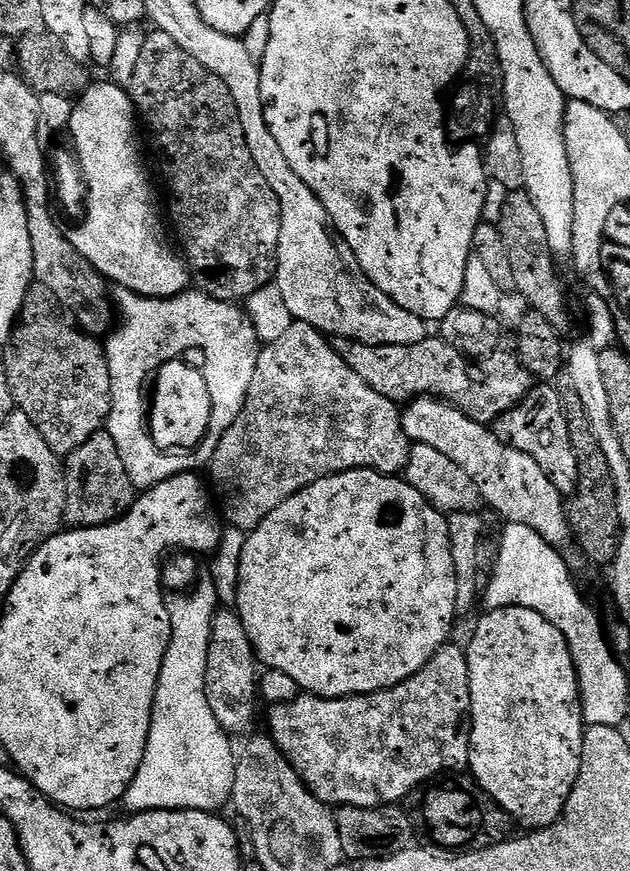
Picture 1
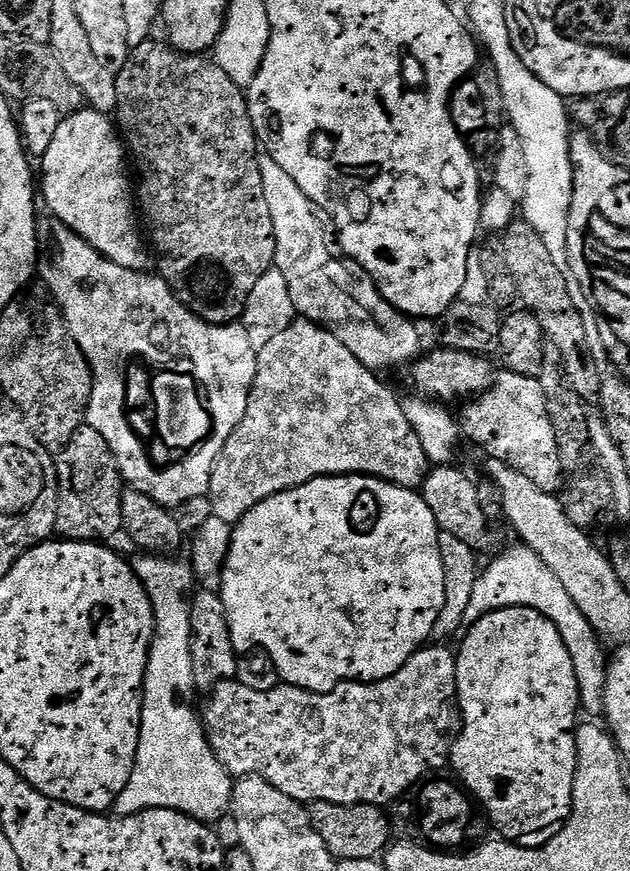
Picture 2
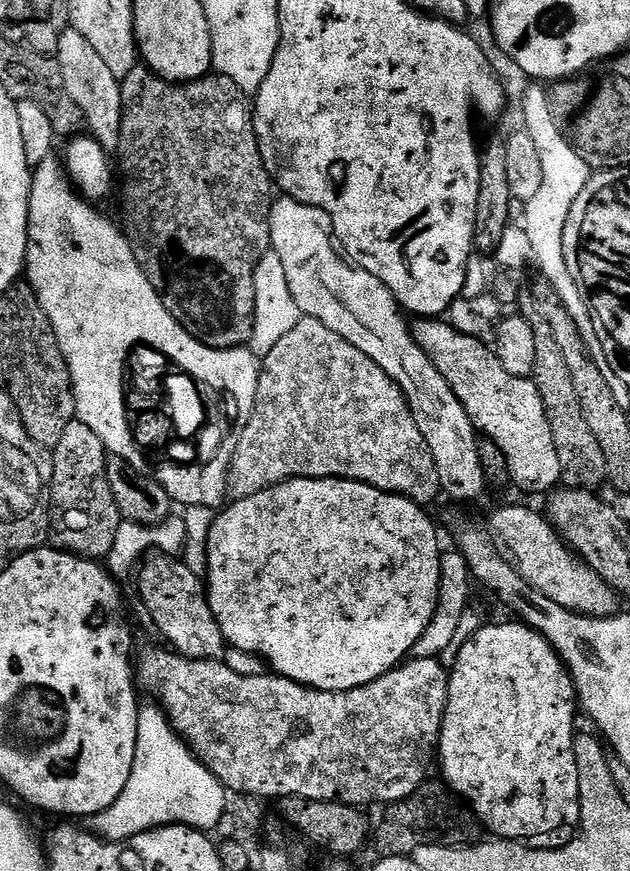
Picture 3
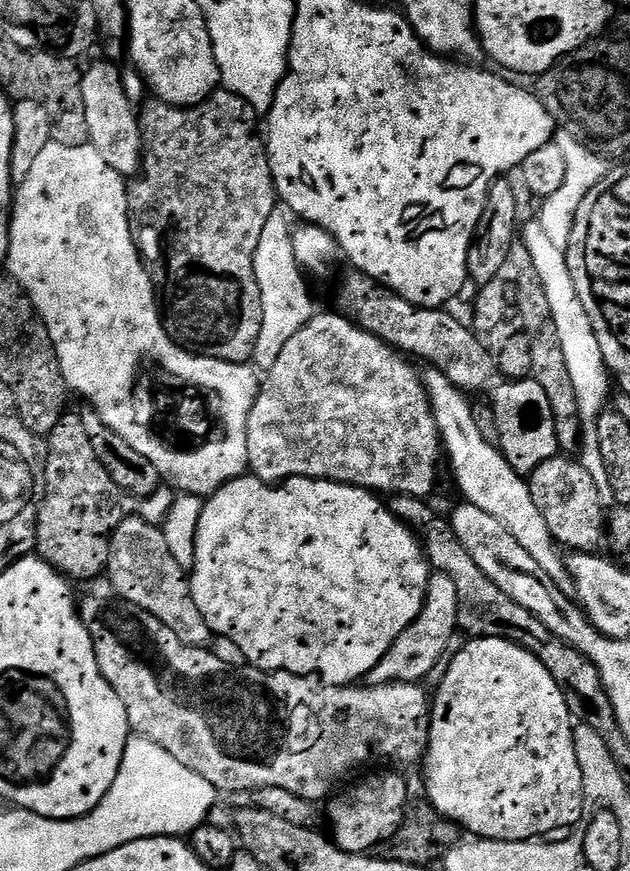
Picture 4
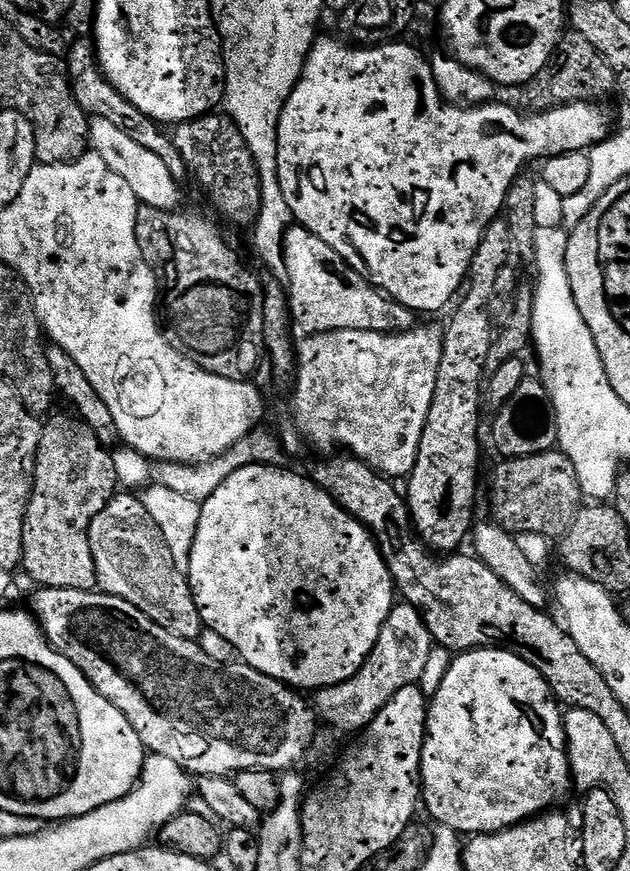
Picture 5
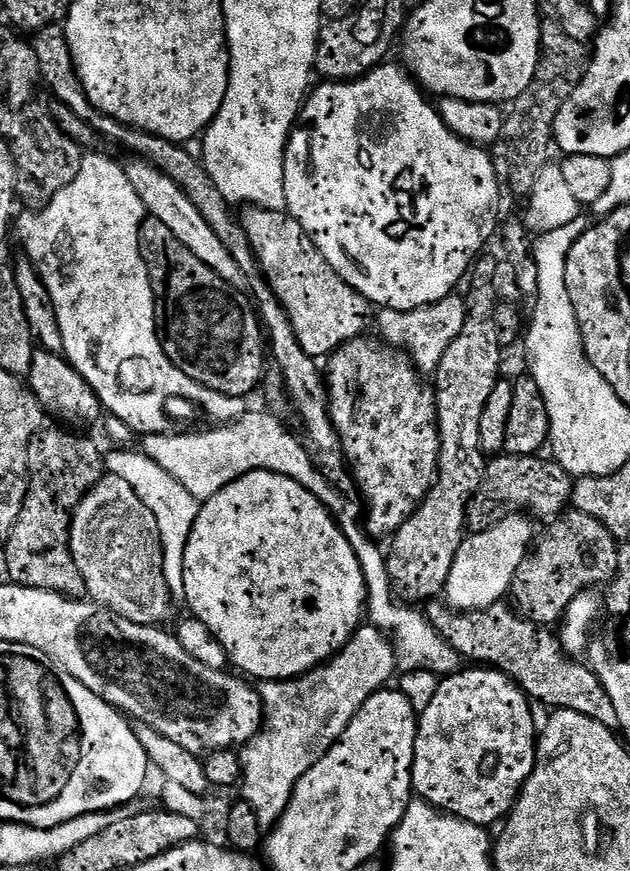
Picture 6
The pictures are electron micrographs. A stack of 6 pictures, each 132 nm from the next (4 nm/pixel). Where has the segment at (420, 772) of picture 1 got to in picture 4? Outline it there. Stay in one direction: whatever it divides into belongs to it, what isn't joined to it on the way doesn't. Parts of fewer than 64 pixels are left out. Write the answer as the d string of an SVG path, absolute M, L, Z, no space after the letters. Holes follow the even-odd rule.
M88 596L84 601L82 599L79 601L78 611L80 621L84 623L86 630L90 630L90 638L94 642L94 654L98 658L102 678L106 678L106 682L110 682L110 686L114 686L114 694L118 694L118 698L122 698L122 706L126 706L129 729L137 736L145 736L150 742L160 744L162 750L174 754L174 758L178 758L178 762L182 762L182 766L194 770L194 774L202 774L202 778L206 778L206 782L210 782L210 786L214 786L217 793L245 792L245 794L251 794L258 788L279 786L281 790L290 790L290 794L298 794L303 800L324 802L345 783L343 780L347 778L348 772L370 763L375 756L380 760L389 760L392 763L389 765L392 766L400 766L396 764L419 765L424 759L425 752L428 751L432 709L429 693L424 693L420 684L341 686L325 684L316 676L295 676L289 672L260 672L251 666L231 668L226 666L226 662L220 661L207 647L186 646L186 642L182 642L182 638L178 638L178 634L174 634L174 630L170 630L170 626L158 622L158 618L154 618L146 610L128 604L119 598L111 599L99 600L96 596Z

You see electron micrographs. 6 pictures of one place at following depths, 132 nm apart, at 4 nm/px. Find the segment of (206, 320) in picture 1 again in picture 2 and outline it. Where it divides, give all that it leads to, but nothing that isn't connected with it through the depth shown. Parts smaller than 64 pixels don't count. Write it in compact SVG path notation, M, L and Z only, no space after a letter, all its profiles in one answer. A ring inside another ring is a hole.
M57 227L56 253L52 256L52 265L45 270L43 279L52 294L60 312L64 315L66 326L78 342L82 354L88 359L92 368L92 397L88 403L87 427L98 430L102 438L106 438L106 446L114 454L116 464L125 485L131 486L142 494L154 498L154 502L164 505L169 510L177 510L191 500L207 497L210 486L210 474L218 454L222 454L222 446L226 446L224 432L228 428L236 428L238 422L246 414L246 406L250 398L252 383L256 377L257 349L250 346L250 334L246 334L243 323L211 324L198 318L172 292L165 280L158 274L126 270L126 266L118 266L118 262L110 262L94 246L90 246L78 234L68 228ZM132 352L148 352L148 356L160 356L160 360L168 360L168 356L177 356L192 369L191 375L198 378L203 390L214 390L212 412L218 413L220 419L214 425L212 444L204 448L204 456L196 456L196 460L188 460L188 464L180 464L180 468L172 468L168 476L156 476L152 468L148 468L148 460L144 460L144 452L140 452L140 444L132 440L132 432L128 432L128 424L124 424L124 416L120 416L120 396L124 396L124 384L120 384L120 376L124 376L124 360L132 356Z

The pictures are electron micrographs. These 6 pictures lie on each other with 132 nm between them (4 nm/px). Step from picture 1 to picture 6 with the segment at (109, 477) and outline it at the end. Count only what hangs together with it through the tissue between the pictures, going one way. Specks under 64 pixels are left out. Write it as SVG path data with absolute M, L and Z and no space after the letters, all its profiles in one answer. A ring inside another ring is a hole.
M64 426L54 427L41 428L30 442L28 493L18 514L18 522L14 522L11 532L7 533L4 564L8 567L7 579L13 584L50 590L71 600L83 600L88 596L86 582L70 550L72 516L88 489L105 476L105 453L100 452L94 441L87 440L86 435Z

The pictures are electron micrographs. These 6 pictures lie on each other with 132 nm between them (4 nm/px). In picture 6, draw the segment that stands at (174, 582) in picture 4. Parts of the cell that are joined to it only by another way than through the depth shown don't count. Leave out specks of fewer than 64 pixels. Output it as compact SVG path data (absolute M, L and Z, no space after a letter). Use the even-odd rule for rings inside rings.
M105 474L80 500L72 516L70 550L86 582L88 596L122 618L139 624L163 625L174 597L166 586L158 518L134 494L130 482Z

